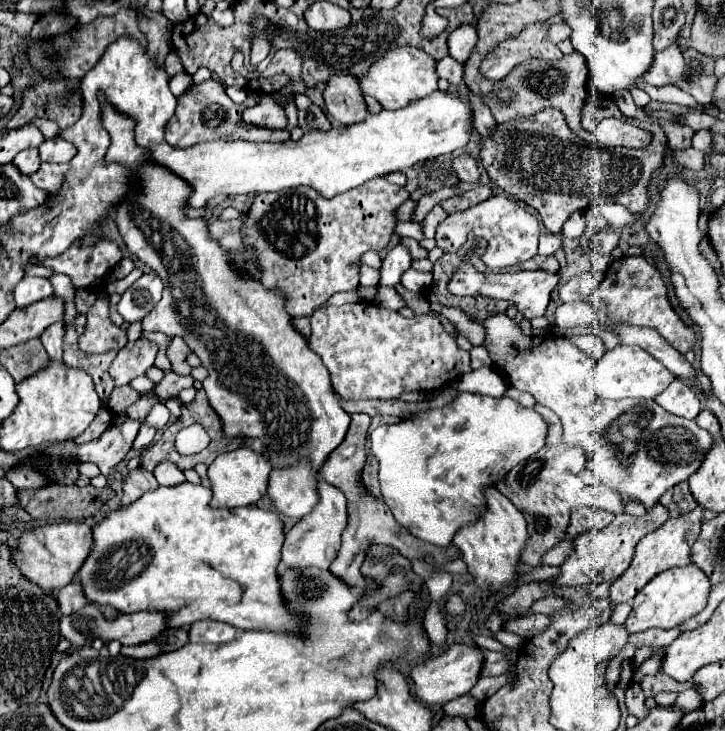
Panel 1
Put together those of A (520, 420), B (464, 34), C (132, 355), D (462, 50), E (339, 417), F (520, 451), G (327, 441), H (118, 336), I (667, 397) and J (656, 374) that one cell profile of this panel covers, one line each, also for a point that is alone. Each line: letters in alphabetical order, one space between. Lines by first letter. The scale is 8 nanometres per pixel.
A F
B D
C
E G
H
I
J

